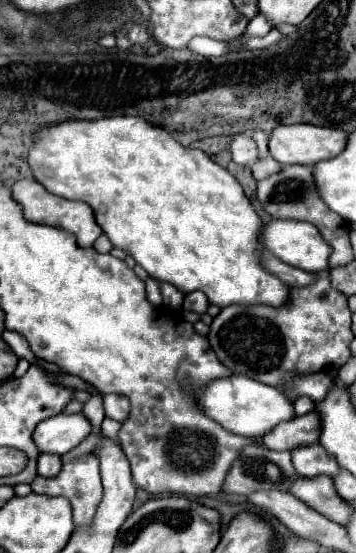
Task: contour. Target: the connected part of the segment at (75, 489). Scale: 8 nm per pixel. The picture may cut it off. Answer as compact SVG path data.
M89 452L85 456L77 456L71 462L65 462L61 472L55 478L45 478L37 476L31 482L33 492L37 494L47 494L47 496L65 496L71 506L73 506L73 522L75 526L87 526L93 522L95 510L103 498L103 484L101 484L101 474L99 474L99 456L97 452Z

